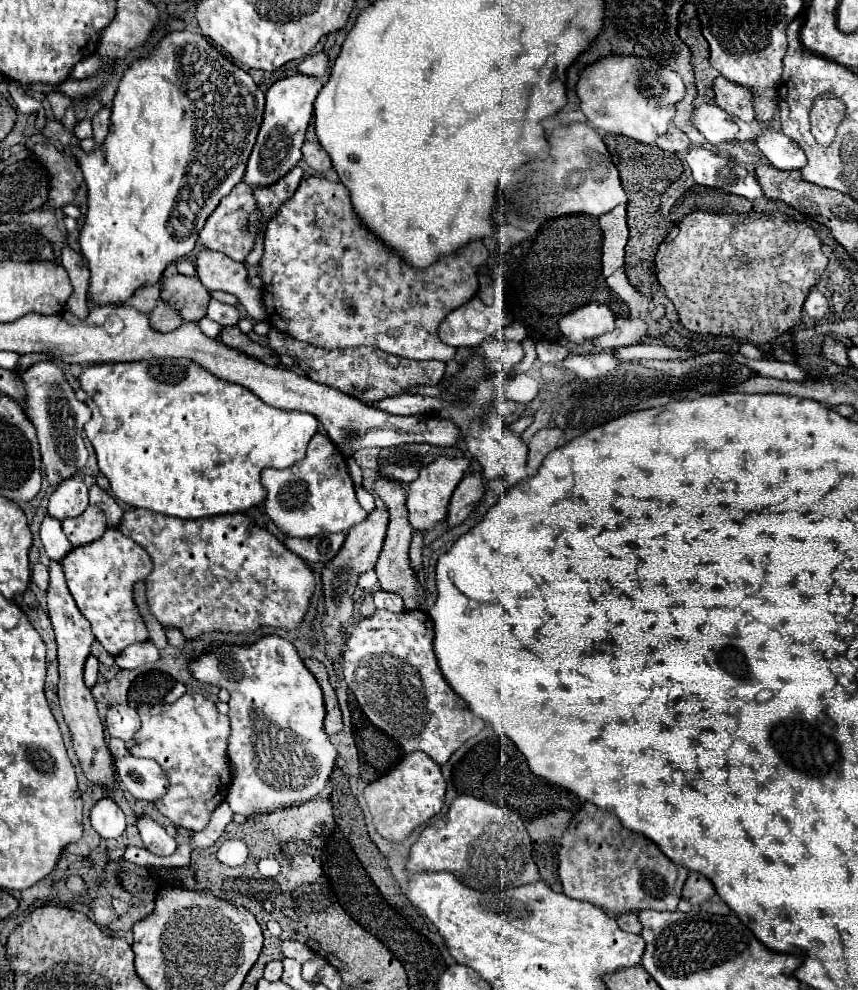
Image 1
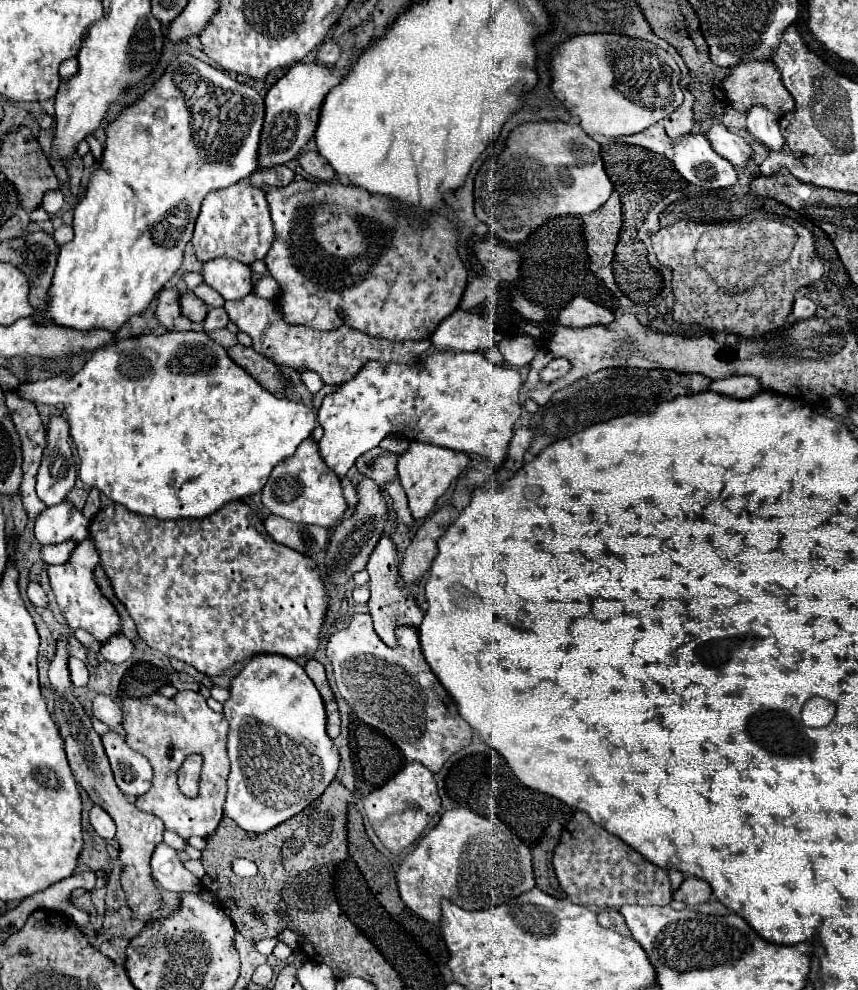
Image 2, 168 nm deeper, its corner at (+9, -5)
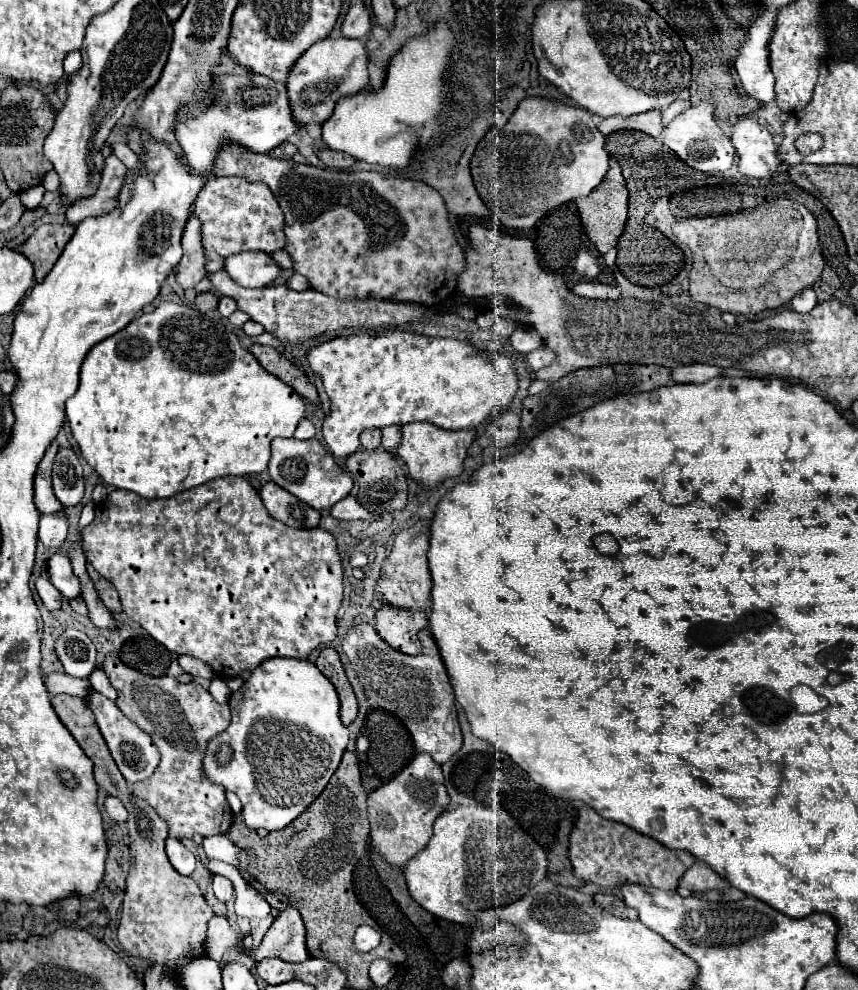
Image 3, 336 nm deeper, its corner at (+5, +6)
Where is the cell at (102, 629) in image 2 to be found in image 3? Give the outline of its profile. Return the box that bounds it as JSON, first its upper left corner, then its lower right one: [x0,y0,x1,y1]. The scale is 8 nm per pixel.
[47,553,81,599]

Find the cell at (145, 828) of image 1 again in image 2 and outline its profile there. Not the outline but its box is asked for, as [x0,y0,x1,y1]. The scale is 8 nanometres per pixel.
[151,842,201,892]

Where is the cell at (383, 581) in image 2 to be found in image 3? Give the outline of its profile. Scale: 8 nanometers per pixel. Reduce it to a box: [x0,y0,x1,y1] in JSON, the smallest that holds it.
[375,605,427,655]

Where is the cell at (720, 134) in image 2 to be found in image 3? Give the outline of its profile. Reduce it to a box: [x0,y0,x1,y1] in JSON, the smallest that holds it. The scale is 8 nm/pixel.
[731,117,787,179]

